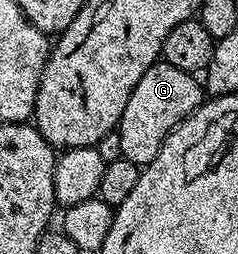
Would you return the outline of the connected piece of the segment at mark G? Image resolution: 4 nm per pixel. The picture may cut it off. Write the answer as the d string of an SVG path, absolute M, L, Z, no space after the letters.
M159 60L140 76L140 84L132 88L128 108L118 121L117 133L120 136L120 152L124 158L132 160L139 168L147 166L160 152L166 137L194 113L204 101L204 86L195 75L180 68L172 68L165 60Z

